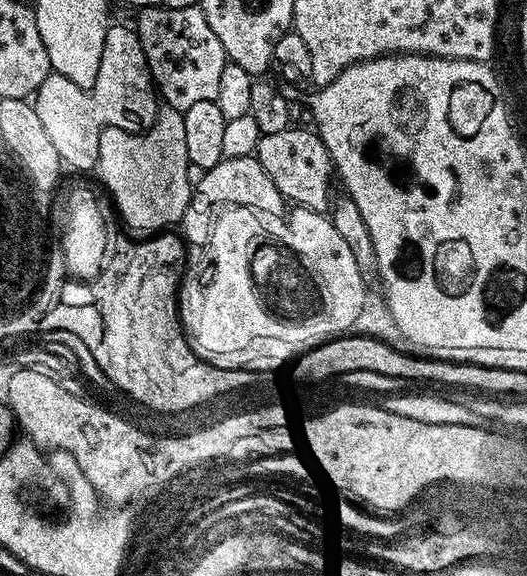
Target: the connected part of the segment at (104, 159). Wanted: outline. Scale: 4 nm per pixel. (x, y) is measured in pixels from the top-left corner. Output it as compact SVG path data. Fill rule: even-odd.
M163 107L153 125L141 134L110 127L101 132L97 173L102 173L123 220L134 230L158 232L173 227L173 222L181 223L182 213L192 201L188 164L184 120L179 110Z

